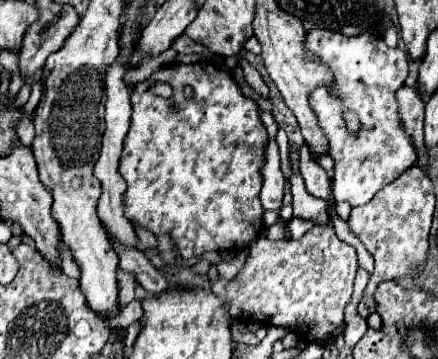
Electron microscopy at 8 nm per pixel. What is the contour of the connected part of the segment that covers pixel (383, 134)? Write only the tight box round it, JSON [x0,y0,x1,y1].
[306,29,418,207]

